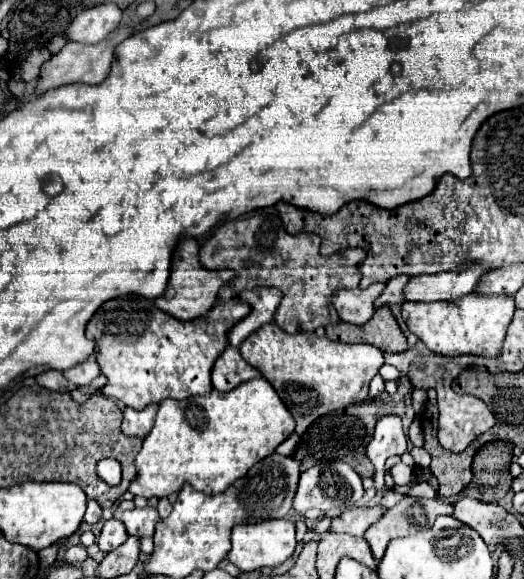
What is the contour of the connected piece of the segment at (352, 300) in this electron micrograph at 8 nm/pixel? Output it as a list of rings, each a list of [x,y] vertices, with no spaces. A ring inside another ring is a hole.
[[[375,282],[365,290],[361,290],[361,288],[337,290],[333,294],[333,306],[335,306],[339,318],[349,324],[365,324],[373,316],[373,312],[375,312],[373,300],[383,292],[383,288],[385,288],[385,284]]]

